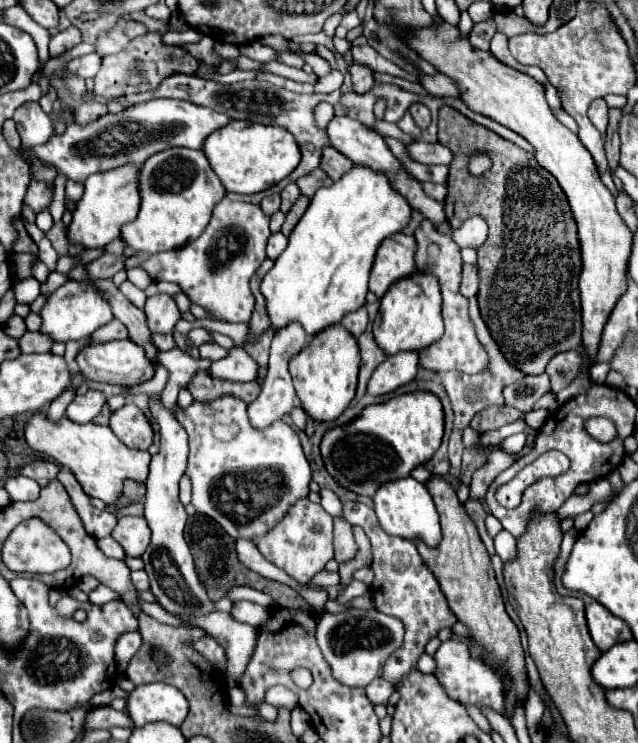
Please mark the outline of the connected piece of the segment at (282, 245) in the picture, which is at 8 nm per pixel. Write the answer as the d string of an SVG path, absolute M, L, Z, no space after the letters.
M274 233L274 235L270 235L270 239L268 239L266 255L268 255L270 259L276 259L276 257L286 249L286 245L288 245L288 237L282 235L282 233Z

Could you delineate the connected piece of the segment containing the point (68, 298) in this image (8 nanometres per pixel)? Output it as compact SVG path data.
M68 281L64 283L60 289L56 289L54 293L50 293L52 297L48 297L44 309L40 311L42 317L42 333L48 333L54 341L70 341L70 339L82 339L92 335L96 329L100 329L102 325L110 323L114 319L112 313L112 305L110 301L92 285L92 283L76 283L76 281Z

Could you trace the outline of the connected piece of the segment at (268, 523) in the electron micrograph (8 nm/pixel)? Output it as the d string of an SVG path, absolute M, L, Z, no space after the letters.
M222 395L212 401L194 401L188 407L174 405L174 413L190 439L186 475L192 481L192 505L198 513L212 517L232 539L250 539L256 543L256 539L266 535L298 499L308 497L312 469L302 451L298 433L284 421L274 423L272 429L252 429L248 425L246 403L234 395Z

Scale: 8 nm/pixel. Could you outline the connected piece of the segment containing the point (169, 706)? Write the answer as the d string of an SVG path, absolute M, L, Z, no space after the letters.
M166 683L138 685L128 701L126 709L136 727L144 727L146 723L166 721L174 727L180 727L188 715L186 697Z

